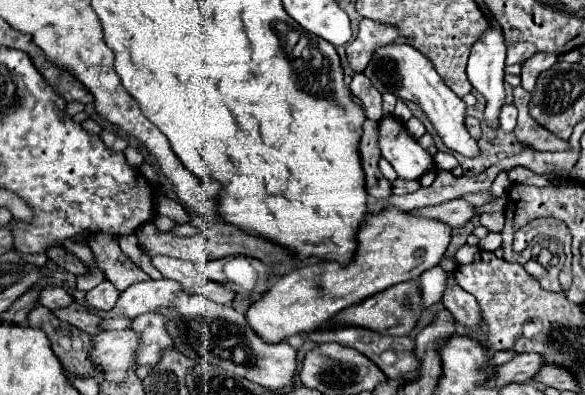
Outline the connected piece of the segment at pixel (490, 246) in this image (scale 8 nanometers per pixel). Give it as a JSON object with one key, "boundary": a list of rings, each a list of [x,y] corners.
{"boundary":[[[489,232],[483,240],[479,240],[479,248],[481,248],[481,250],[495,252],[499,246],[501,246],[501,236],[499,236],[499,234],[493,234],[493,232]]]}

